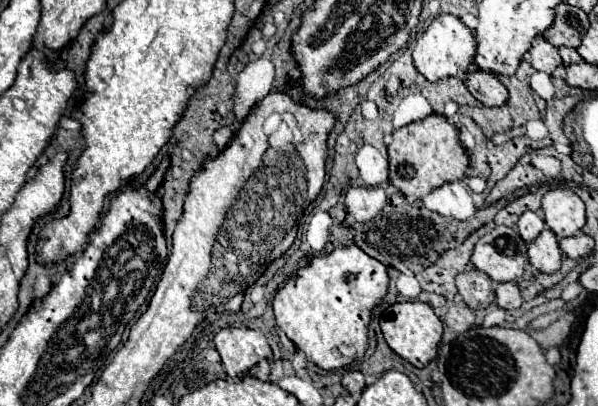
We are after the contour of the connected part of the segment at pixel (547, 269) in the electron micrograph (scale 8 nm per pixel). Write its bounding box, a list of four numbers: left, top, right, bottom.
[529,229,561,273]

